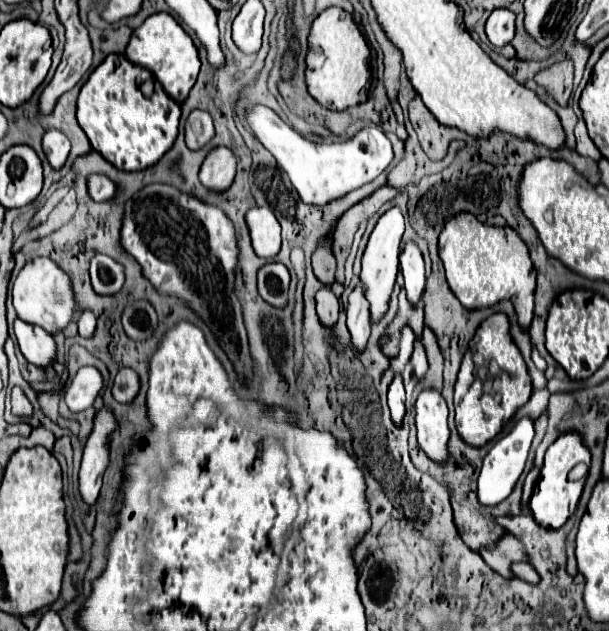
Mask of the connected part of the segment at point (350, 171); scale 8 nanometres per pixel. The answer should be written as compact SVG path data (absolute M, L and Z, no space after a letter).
M254 106L248 114L248 122L260 144L278 160L282 170L288 174L302 202L312 206L326 206L326 202L338 200L346 196L350 190L356 190L372 182L390 166L394 158L390 140L376 126L360 130L354 138L346 142L326 144L326 142L312 142L304 138L266 106Z

